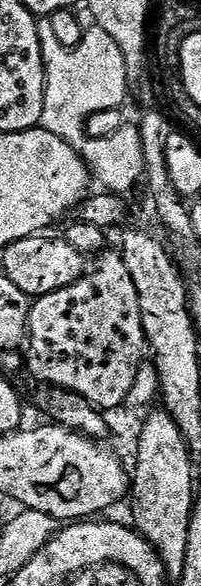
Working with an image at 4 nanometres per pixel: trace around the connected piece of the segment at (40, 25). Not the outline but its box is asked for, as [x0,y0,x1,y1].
[37,17,145,195]

